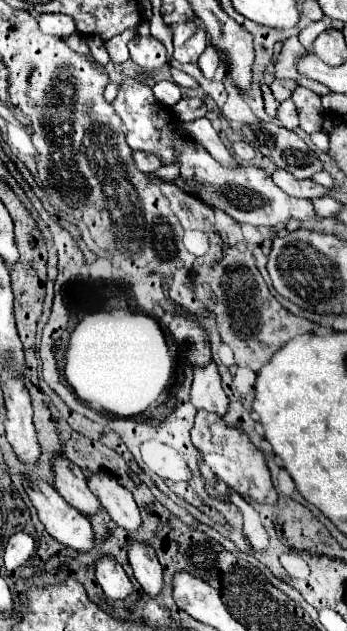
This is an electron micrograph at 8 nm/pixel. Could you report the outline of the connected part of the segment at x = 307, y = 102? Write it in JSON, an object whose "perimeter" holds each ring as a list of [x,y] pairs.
{"perimeter":[[[297,87],[291,95],[297,113],[299,113],[299,127],[307,133],[315,133],[321,131],[321,123],[323,123],[323,107],[321,107],[321,97],[317,93],[313,93],[311,89],[305,87]]]}

